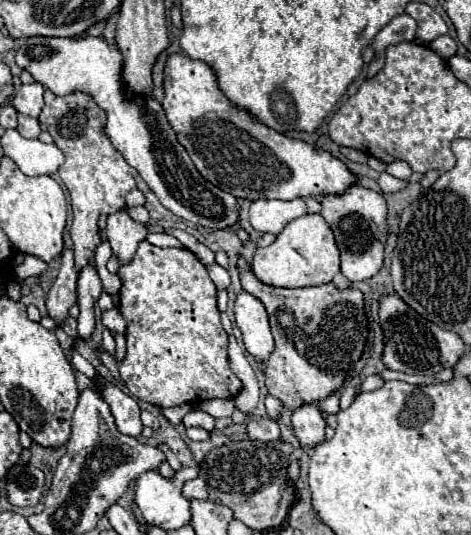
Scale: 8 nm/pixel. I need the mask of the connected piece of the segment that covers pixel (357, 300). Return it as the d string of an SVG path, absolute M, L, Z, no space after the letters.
M239 258L237 266L241 272L243 290L255 296L265 306L269 314L271 332L275 336L275 350L265 362L265 386L269 394L277 394L277 398L285 402L285 408L297 410L303 404L317 404L319 400L337 392L343 386L349 372L353 370L353 364L361 358L369 336L367 316L363 312L363 292L357 288L339 290L335 288L333 282L321 286L307 286L307 288L273 288L259 282L253 276L251 266L243 258Z

